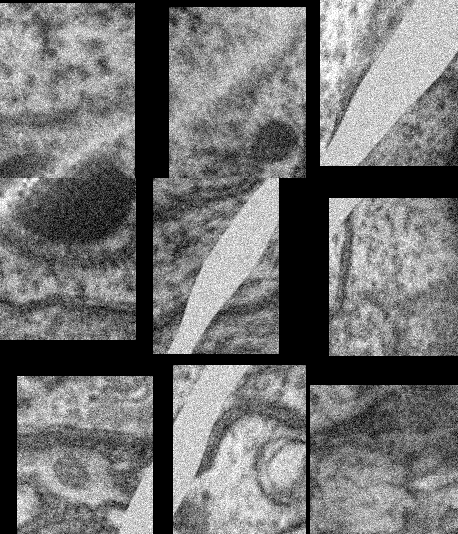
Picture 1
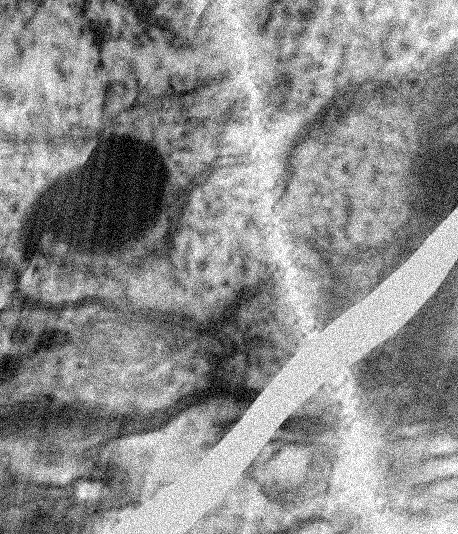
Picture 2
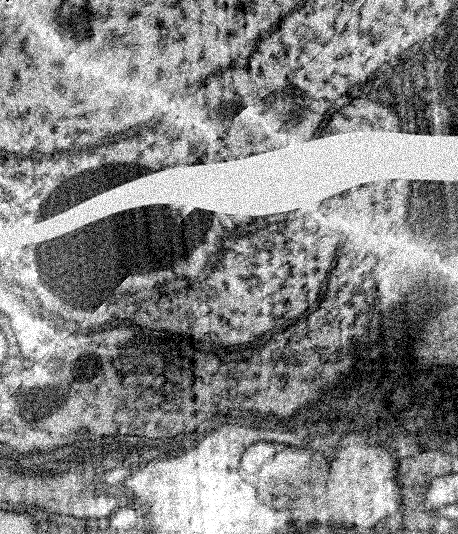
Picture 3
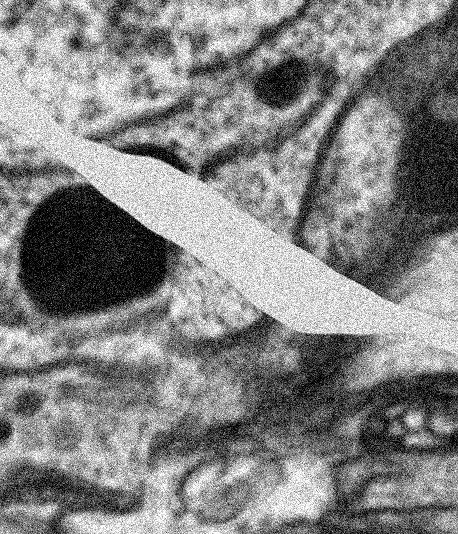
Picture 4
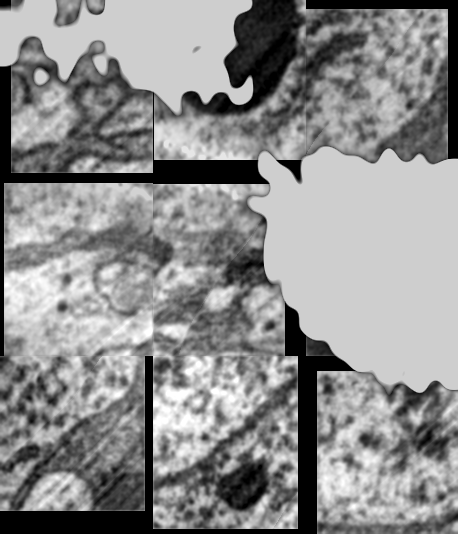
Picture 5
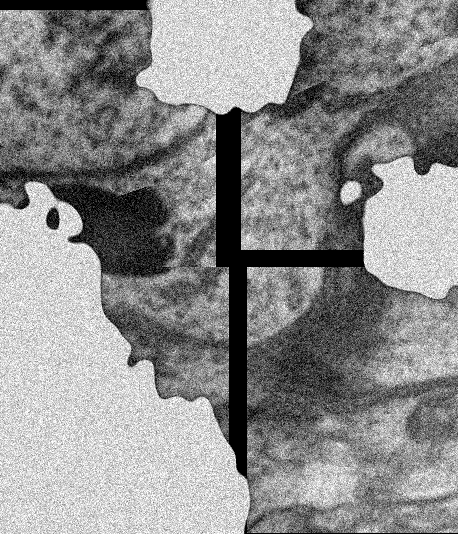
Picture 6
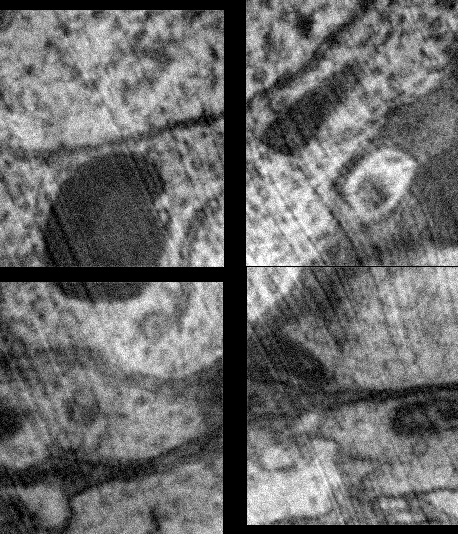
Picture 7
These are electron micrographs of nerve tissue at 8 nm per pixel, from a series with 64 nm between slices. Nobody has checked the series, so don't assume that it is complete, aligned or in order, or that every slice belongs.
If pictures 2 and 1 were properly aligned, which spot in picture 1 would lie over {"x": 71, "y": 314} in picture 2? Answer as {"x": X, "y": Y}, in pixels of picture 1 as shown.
{"x": 39, "y": 318}

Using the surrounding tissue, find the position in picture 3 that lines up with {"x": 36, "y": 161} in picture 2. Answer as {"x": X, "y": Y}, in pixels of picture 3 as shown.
{"x": 45, "y": 169}

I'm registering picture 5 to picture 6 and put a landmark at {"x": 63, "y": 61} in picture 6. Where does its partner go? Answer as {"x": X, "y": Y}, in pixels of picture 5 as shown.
{"x": 395, "y": 424}

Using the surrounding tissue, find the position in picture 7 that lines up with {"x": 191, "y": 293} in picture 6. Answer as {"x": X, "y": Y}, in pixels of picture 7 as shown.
{"x": 162, "y": 323}

